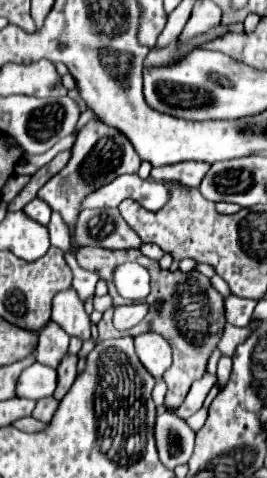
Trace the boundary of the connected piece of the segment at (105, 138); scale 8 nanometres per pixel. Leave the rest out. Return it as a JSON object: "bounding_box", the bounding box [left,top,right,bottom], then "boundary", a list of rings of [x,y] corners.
{"bounding_box":[38,120,140,236],"boundary":[[[90,120],[80,130],[76,144],[72,146],[68,164],[40,188],[38,198],[42,198],[54,212],[58,212],[64,218],[64,222],[70,228],[70,236],[72,236],[72,226],[76,226],[76,214],[80,214],[84,198],[96,192],[100,186],[110,184],[122,174],[138,172],[138,166],[140,166],[140,158],[136,156],[136,150],[132,148],[132,144],[128,142],[124,134],[96,120]]]}

